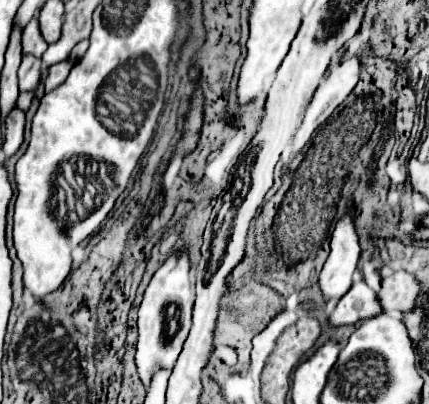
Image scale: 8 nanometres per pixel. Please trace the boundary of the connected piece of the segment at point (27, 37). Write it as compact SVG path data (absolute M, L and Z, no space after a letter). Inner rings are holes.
M36 16L28 22L28 26L22 30L22 56L34 56L34 58L42 58L44 50L46 50L46 42L40 36L38 30L38 20Z

